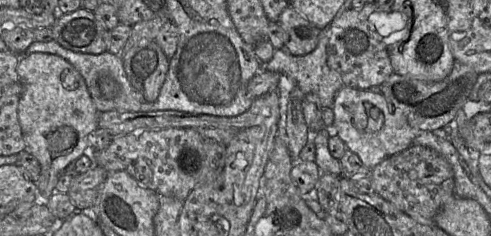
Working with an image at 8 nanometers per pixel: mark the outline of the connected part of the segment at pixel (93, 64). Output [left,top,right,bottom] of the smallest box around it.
[17,40,141,112]

